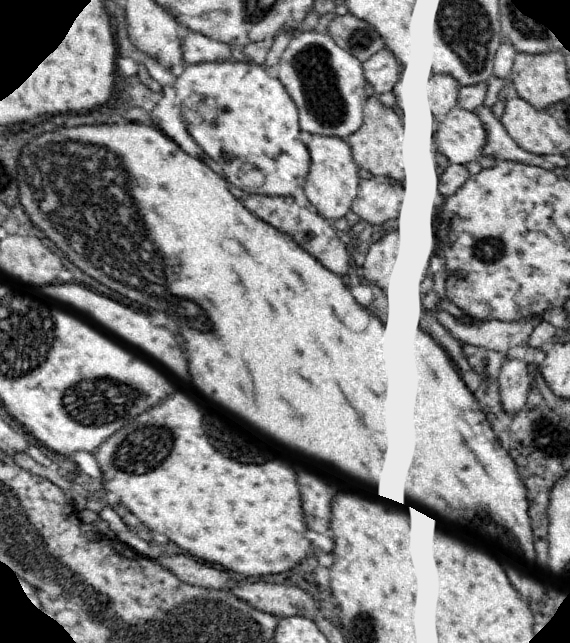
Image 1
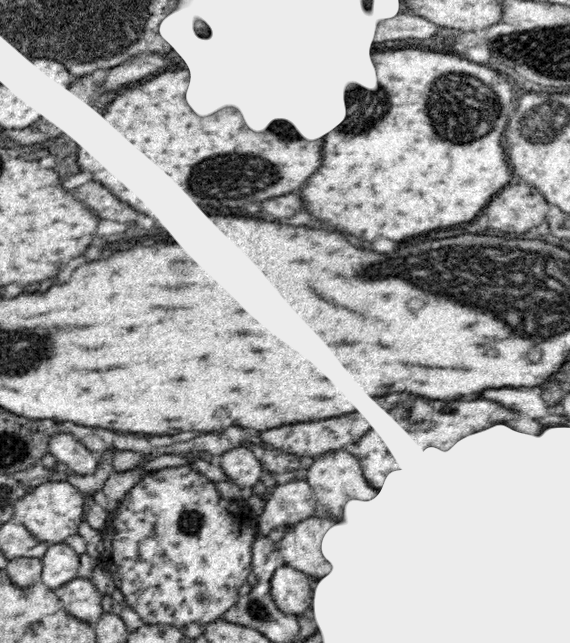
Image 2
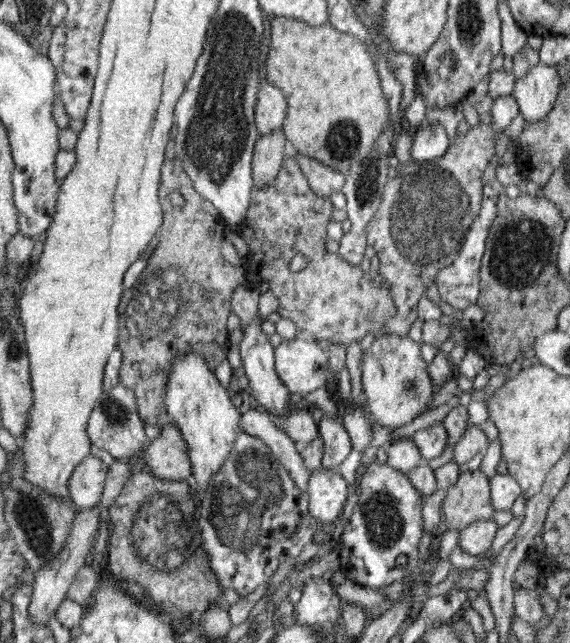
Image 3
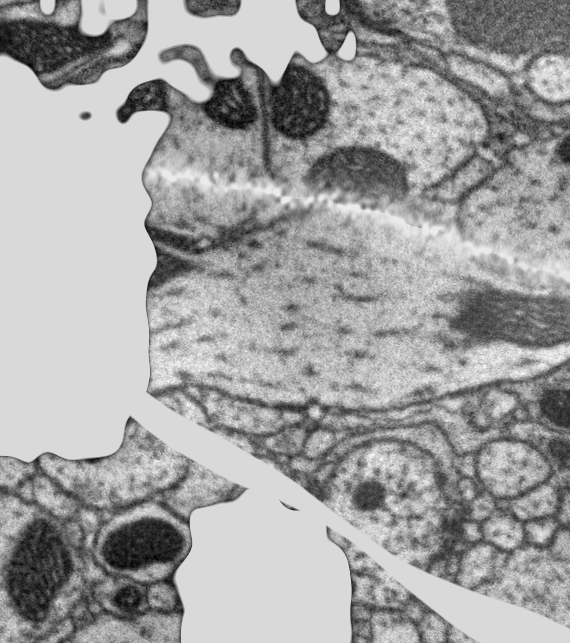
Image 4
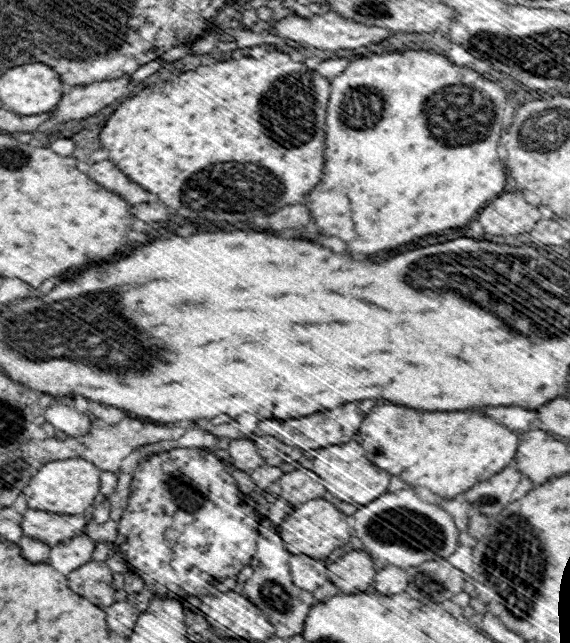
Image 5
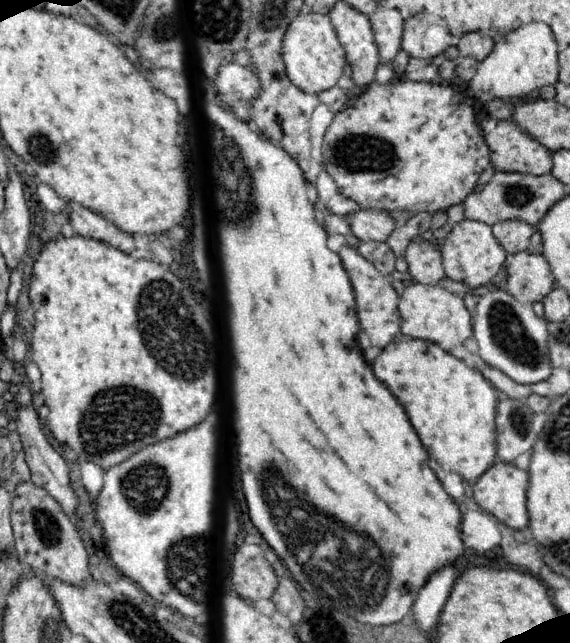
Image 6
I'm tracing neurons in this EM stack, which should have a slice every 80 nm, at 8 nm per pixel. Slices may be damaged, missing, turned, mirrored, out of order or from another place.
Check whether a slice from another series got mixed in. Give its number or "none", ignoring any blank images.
3

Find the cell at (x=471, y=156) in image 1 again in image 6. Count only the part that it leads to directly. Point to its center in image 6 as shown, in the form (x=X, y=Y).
(x=513, y=236)

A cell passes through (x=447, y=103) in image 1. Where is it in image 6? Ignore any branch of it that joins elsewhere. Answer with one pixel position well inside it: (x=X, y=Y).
(x=529, y=279)

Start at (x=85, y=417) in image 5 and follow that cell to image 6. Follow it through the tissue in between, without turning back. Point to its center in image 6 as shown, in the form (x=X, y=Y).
(x=233, y=78)

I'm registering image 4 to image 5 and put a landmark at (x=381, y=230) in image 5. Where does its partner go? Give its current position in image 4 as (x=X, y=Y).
(x=188, y=215)

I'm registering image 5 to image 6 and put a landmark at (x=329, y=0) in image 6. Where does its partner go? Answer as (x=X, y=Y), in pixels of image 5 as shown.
(x=21, y=519)

